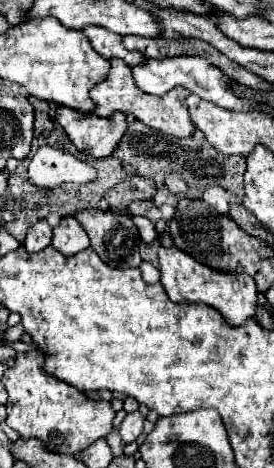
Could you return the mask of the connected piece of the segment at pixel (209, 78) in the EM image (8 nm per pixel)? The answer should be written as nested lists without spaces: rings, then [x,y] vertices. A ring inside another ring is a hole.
[[[175,56],[175,58],[145,58],[143,64],[131,68],[131,74],[135,78],[135,84],[139,86],[139,90],[149,92],[149,94],[165,94],[169,92],[173,86],[183,86],[189,92],[217,104],[223,106],[227,110],[237,110],[237,112],[245,112],[245,110],[257,110],[257,106],[253,102],[241,100],[237,98],[229,86],[227,86],[227,78],[221,70],[217,70],[215,66],[211,66],[205,58],[191,58],[191,56]]]

